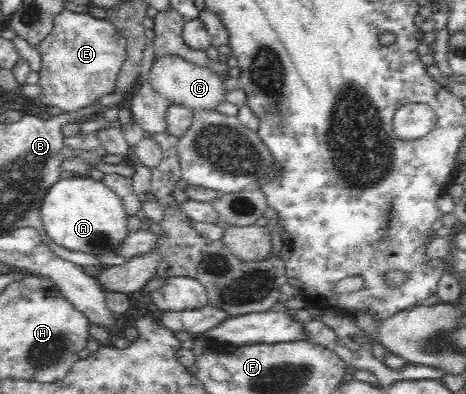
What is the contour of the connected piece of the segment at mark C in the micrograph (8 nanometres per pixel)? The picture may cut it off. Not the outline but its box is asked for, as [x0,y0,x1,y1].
[148,54,228,112]

